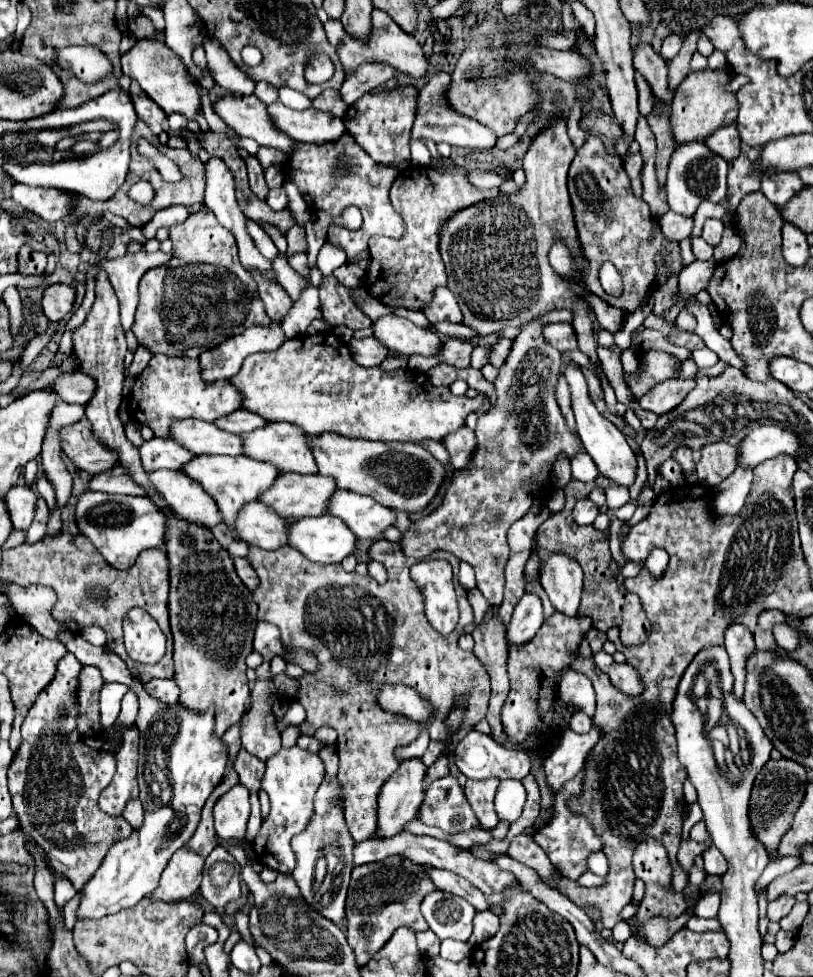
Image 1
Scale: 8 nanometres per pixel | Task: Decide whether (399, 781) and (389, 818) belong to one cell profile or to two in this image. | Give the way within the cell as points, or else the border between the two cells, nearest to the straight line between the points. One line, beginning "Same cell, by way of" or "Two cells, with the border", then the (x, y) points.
Same cell, by way of (393, 799)

